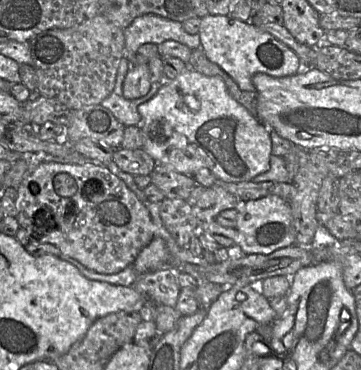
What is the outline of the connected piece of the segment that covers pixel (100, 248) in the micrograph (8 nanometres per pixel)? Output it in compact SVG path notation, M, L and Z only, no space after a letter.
M56 161L42 162L30 175L28 175L17 188L17 210L16 219L21 228L25 229L30 242L33 243L51 243L57 246L60 251L79 261L88 269L94 270L101 274L114 274L124 270L132 265L140 251L146 247L154 235L154 224L151 219L149 210L138 199L136 194L121 180L117 175L112 173L106 165L101 163L72 164Z

